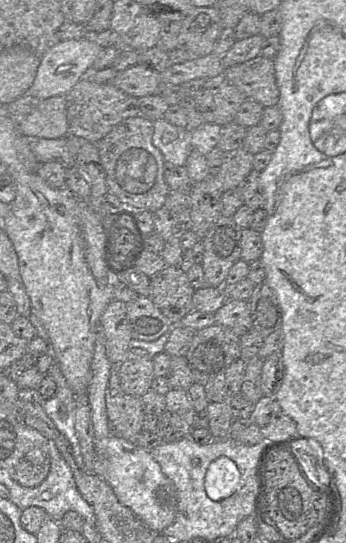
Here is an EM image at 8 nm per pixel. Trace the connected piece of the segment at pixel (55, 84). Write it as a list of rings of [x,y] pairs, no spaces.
[[[86,37],[59,41],[41,56],[34,82],[25,94],[41,100],[58,95],[65,96],[80,80],[88,78],[85,73],[92,72],[93,64],[101,50],[102,47],[98,43]]]

